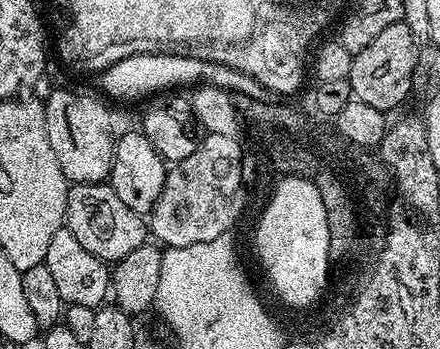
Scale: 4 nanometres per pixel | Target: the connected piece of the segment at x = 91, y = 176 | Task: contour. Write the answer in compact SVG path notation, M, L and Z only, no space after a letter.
M54 91L45 96L46 128L52 153L64 169L64 177L71 184L104 183L110 178L114 160L116 130L110 120L110 111L94 95L81 95L78 91Z

